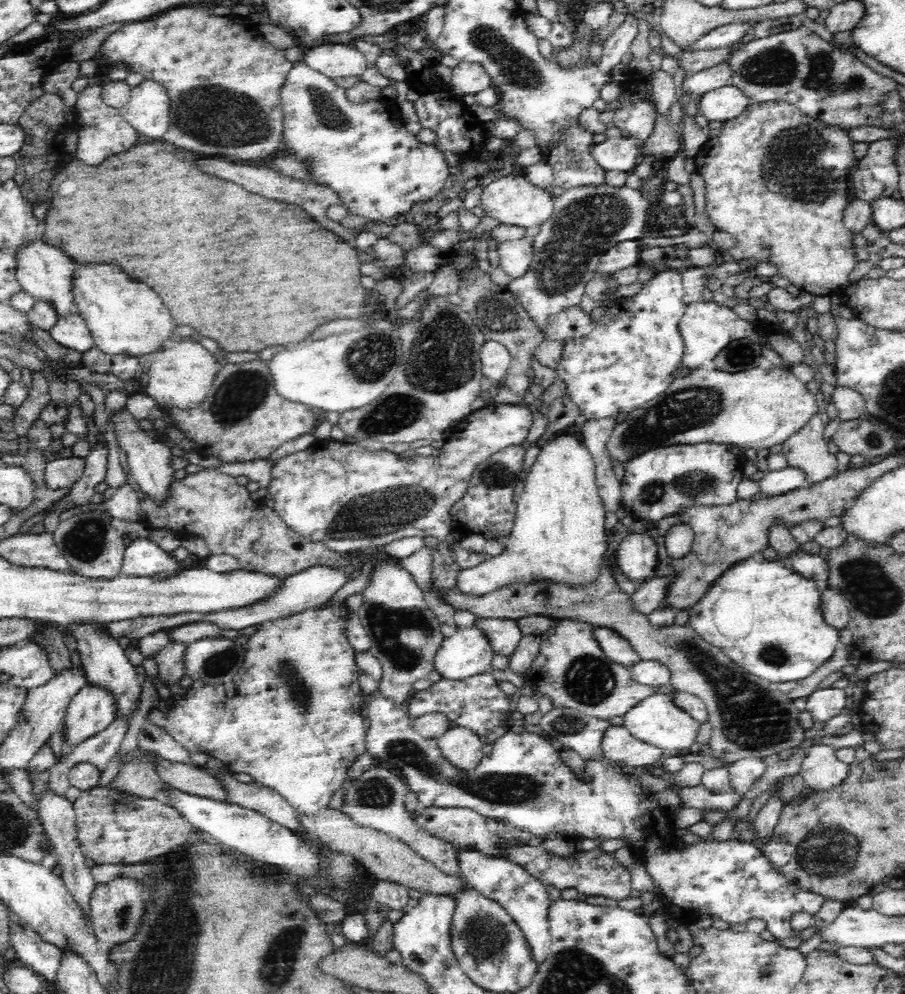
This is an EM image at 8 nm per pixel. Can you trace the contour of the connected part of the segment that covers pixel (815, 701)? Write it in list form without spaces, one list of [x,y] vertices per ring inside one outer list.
[[[834,687],[817,689],[804,698],[800,705],[810,712],[815,722],[826,722],[844,712],[848,695],[848,689]]]

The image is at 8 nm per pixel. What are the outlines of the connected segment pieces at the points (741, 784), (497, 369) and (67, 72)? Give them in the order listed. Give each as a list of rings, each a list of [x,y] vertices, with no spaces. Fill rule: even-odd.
[[[742,756],[727,766],[730,786],[738,793],[745,794],[750,787],[764,774],[766,764],[759,756]]]
[[[487,340],[481,348],[482,374],[484,377],[501,384],[507,375],[512,357],[510,351],[496,340]]]
[[[66,61],[53,72],[47,72],[42,80],[42,88],[46,93],[57,94],[67,106],[67,110],[75,107],[78,93],[72,89],[72,83],[79,78],[79,63]]]

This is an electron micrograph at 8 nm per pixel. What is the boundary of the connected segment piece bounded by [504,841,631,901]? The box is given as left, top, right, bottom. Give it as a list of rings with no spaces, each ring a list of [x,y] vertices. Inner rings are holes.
[[[512,841],[508,842],[508,845],[509,853],[505,854],[504,859],[517,862],[534,878],[541,880],[546,885],[552,884],[560,890],[575,888],[582,894],[604,896],[617,901],[630,896],[630,871],[613,854],[604,852],[600,845],[589,851],[579,851],[567,857],[549,853],[541,845],[519,845],[518,843],[512,843]]]

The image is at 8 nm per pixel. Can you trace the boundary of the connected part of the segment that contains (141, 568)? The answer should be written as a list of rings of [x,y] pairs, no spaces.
[[[149,538],[137,539],[125,549],[121,572],[126,576],[150,577],[154,572],[175,572],[179,562]]]

